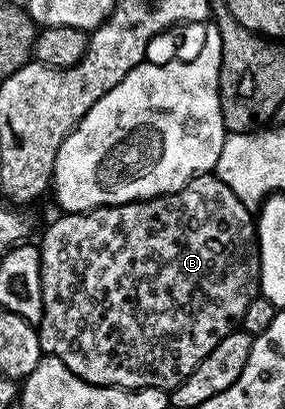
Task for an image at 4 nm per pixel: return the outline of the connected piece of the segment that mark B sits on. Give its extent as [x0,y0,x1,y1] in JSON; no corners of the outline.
[37,173,261,391]

